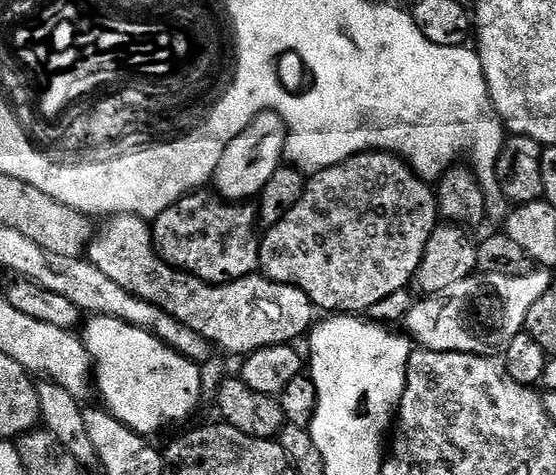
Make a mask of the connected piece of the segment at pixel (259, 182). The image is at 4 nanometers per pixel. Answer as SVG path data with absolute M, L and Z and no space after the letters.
M264 111L227 145L223 157L217 166L215 176L216 194L230 201L249 201L260 196L264 187L274 177L276 171L282 167L285 159L285 122L274 111Z

